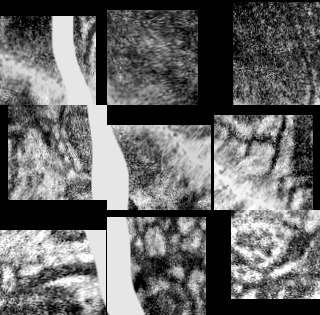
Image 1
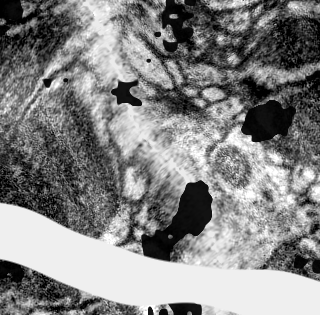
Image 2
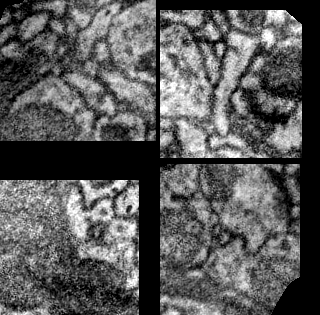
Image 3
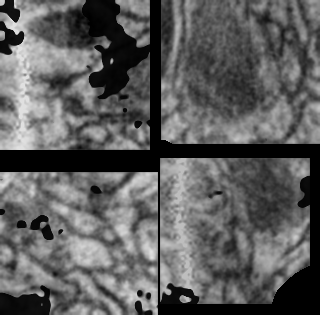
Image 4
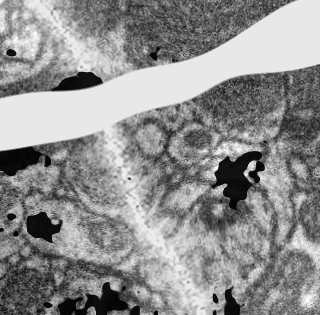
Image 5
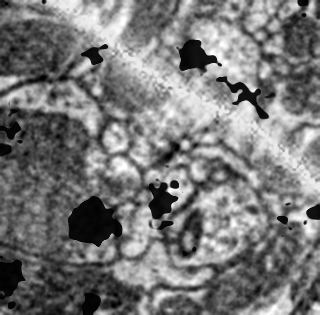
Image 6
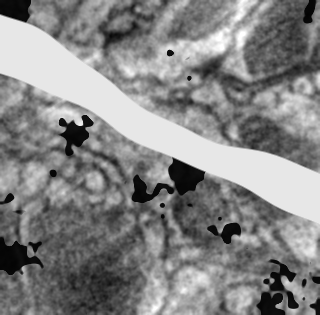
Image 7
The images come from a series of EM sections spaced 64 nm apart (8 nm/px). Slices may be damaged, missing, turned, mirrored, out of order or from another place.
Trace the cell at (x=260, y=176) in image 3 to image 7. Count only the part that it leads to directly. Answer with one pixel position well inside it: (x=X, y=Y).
(x=301, y=147)

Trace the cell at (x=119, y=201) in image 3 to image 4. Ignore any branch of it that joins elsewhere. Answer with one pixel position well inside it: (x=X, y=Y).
(x=289, y=60)

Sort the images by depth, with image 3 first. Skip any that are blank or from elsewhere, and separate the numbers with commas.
3, 5, 6, 1, 2, 7, 4

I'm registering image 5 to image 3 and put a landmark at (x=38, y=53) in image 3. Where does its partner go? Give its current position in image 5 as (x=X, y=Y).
(x=304, y=140)

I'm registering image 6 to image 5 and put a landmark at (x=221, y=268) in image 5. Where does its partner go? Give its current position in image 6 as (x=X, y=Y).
(x=233, y=221)

